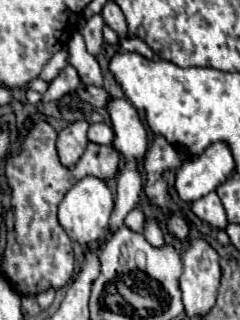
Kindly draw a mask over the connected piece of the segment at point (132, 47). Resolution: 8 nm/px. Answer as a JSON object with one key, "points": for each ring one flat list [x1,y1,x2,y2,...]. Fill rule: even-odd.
{"points":[[121,39,121,49,123,49,123,51,139,53,139,55,143,55,145,59,147,59,147,57,149,57,149,59,155,57,155,53,151,51,151,47,149,47,145,41,141,41,141,39]]}

